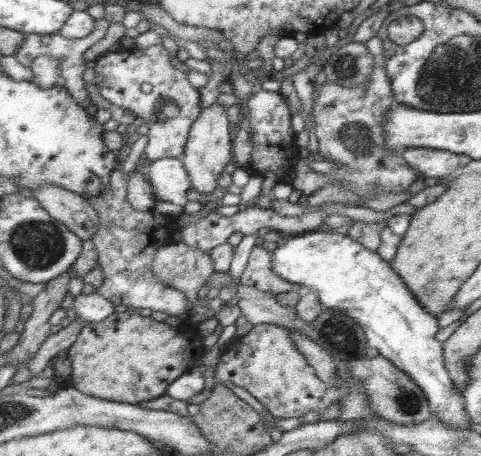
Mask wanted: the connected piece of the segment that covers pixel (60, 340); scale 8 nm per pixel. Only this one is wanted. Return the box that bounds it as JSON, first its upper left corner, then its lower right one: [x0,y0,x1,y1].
[28,318,89,376]

